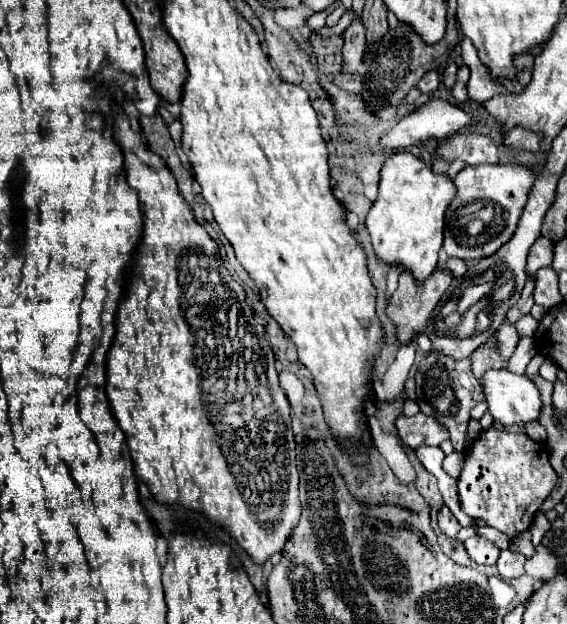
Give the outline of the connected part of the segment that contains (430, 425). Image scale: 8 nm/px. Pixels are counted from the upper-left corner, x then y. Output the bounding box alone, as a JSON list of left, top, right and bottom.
[397,412,449,450]

